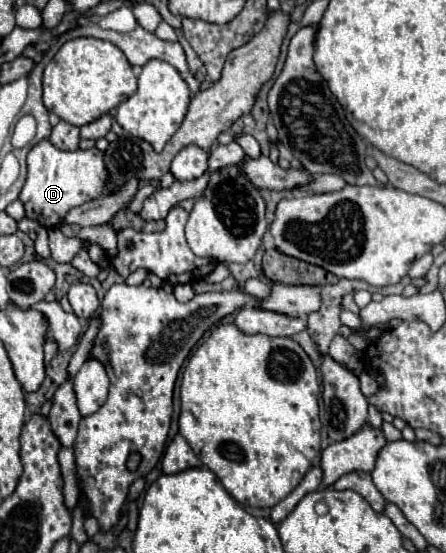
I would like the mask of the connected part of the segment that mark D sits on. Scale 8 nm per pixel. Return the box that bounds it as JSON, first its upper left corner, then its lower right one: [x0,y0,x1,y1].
[20,139,110,229]

